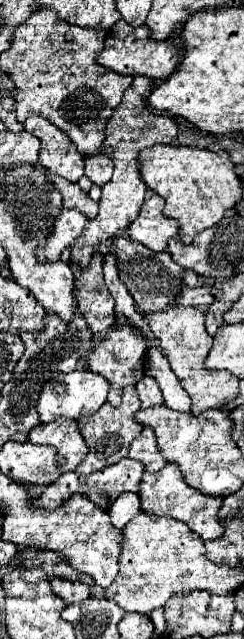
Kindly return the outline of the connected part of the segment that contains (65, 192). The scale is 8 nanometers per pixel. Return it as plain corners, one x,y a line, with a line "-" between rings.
49,175
47,179
61,191
61,195
63,195
63,207
67,207
67,209
75,207
75,209
79,209
81,213
85,213
91,219
97,215
97,203
89,195
85,195
79,189
77,183
69,183
67,179
63,179
59,175

